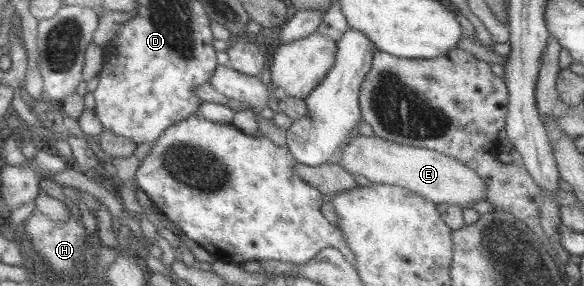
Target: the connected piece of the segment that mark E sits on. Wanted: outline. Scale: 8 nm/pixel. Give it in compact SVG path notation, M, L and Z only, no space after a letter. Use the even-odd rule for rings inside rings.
M358 134L345 142L338 164L352 176L361 175L372 183L408 189L436 205L448 203L468 208L486 195L484 182L463 163L434 150L398 145L376 136Z

